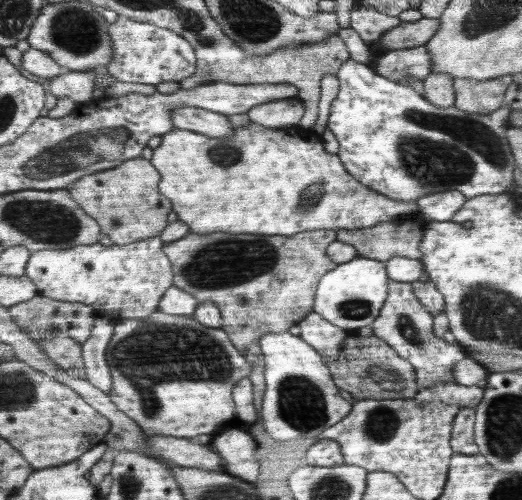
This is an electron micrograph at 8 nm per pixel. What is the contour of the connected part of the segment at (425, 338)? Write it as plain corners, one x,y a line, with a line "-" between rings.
395,280
388,281
388,296
378,317
372,322
373,335
383,339
400,357
410,362
416,372
416,385
419,390
435,387
442,382
454,382
452,367
464,359
464,347
450,344
442,337
436,337
433,329
433,315
414,294
412,285

